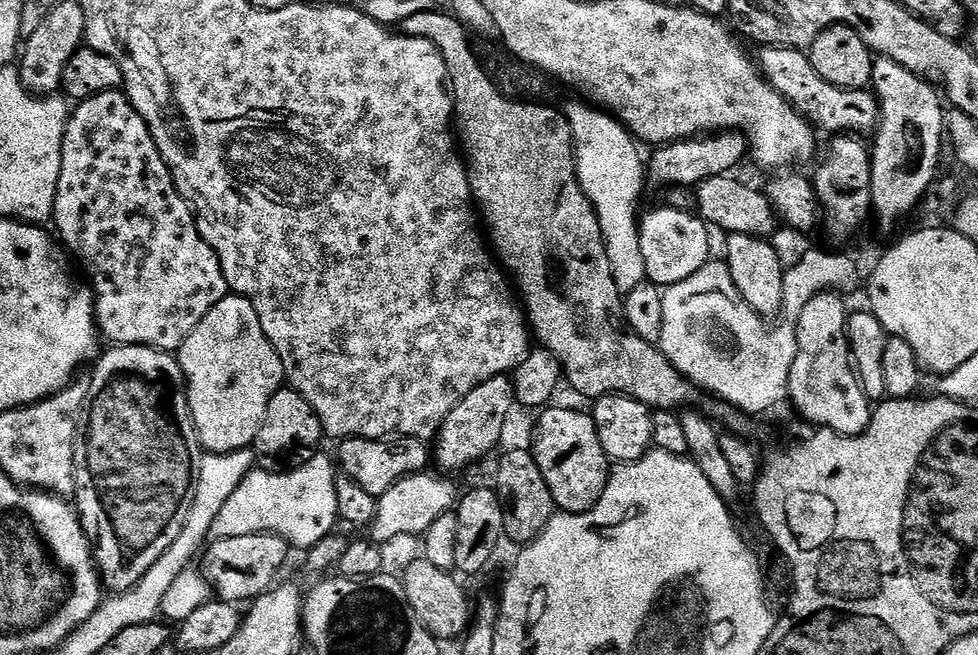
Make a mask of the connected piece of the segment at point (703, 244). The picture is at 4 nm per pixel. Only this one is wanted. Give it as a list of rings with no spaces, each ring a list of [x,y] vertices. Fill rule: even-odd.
[[[661,206],[650,211],[645,217],[643,215],[638,227],[642,262],[646,262],[646,277],[651,283],[661,286],[677,284],[690,278],[690,274],[698,274],[698,270],[702,270],[702,266],[709,263],[710,228],[699,215]]]

